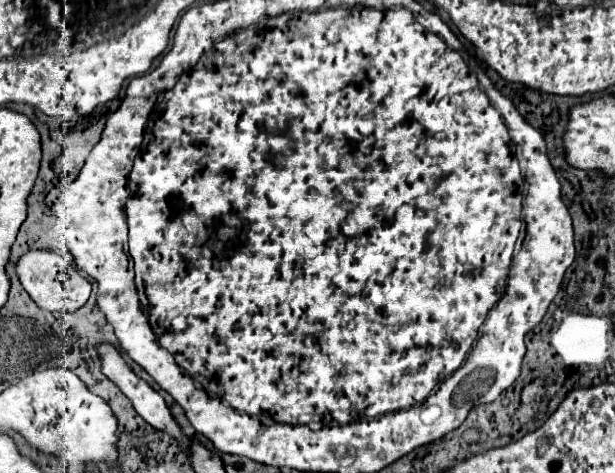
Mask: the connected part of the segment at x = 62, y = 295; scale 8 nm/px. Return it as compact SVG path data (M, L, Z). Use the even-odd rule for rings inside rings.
M54 249L28 251L16 261L16 273L18 273L22 287L32 297L32 301L38 303L38 307L48 309L48 311L72 313L72 311L80 309L90 297L90 283L72 267L70 253L60 255Z

